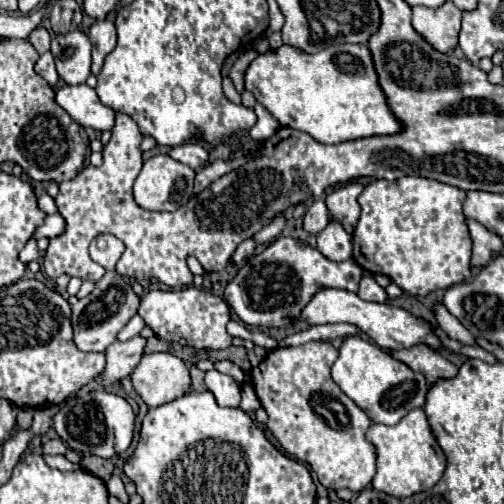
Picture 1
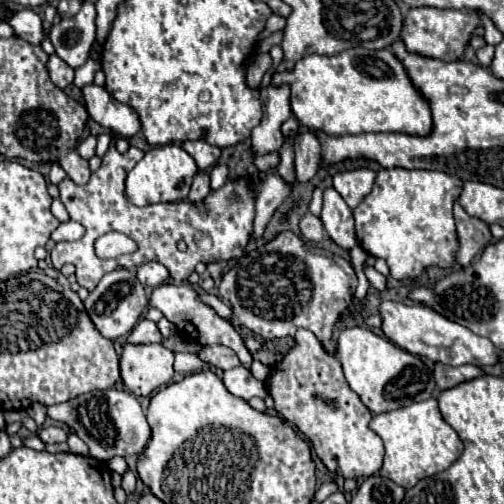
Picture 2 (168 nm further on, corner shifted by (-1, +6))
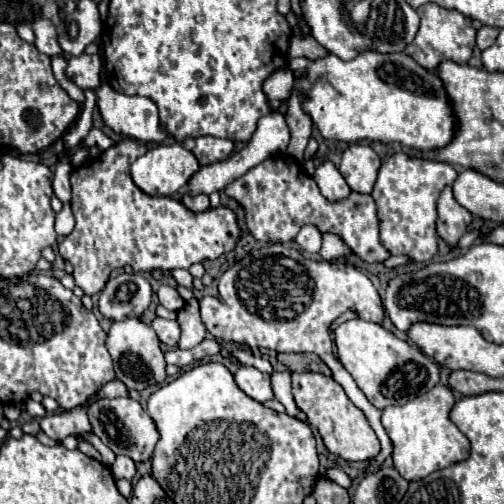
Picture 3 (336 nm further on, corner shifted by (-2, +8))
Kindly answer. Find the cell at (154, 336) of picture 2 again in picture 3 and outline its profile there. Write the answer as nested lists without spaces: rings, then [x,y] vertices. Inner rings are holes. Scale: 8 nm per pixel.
[[[156,318],[152,322],[154,332],[158,334],[158,338],[166,344],[166,346],[176,346],[180,340],[180,324],[176,320],[164,320],[164,318]]]

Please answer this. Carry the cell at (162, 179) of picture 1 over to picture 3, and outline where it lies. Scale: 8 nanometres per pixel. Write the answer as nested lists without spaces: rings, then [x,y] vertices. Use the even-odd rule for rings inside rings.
[[[158,144],[132,164],[132,180],[150,196],[172,196],[198,166],[196,156],[182,144]]]

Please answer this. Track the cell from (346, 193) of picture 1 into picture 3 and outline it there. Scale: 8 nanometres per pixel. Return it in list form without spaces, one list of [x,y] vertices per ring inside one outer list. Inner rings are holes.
[[[354,144],[344,152],[338,168],[352,190],[370,194],[378,178],[380,158],[370,146]]]

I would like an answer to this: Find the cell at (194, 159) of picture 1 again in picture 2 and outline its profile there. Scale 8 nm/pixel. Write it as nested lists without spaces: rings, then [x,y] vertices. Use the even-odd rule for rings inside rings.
[[[195,140],[195,142],[183,142],[181,148],[195,160],[199,170],[209,170],[211,166],[217,164],[221,150],[217,146],[207,144],[205,140]]]

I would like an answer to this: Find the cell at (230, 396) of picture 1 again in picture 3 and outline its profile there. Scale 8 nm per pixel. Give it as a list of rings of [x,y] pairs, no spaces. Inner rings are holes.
[[[240,366],[238,372],[234,374],[236,384],[240,390],[244,390],[250,398],[258,402],[266,402],[274,398],[272,386],[270,386],[270,374],[264,374],[252,366]]]

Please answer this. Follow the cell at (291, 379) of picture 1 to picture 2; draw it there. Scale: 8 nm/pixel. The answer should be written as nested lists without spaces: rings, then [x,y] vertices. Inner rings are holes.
[[[297,330],[295,346],[283,354],[267,378],[269,396],[275,402],[275,410],[297,432],[303,432],[311,442],[313,452],[327,466],[343,478],[367,478],[377,474],[383,462],[383,442],[369,428],[371,412],[359,400],[359,396],[347,386],[341,364],[335,354],[323,350],[323,344],[309,330]]]

